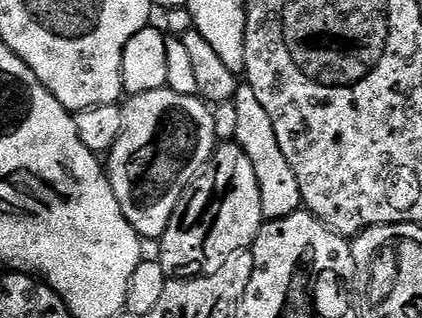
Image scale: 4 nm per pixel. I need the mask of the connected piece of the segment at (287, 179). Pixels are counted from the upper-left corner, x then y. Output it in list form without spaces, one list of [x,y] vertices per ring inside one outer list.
[[[246,83],[236,88],[233,100],[237,107],[234,144],[241,146],[245,155],[249,155],[249,163],[253,163],[253,171],[257,171],[257,187],[261,187],[261,211],[264,218],[276,221],[290,213],[300,212],[303,204],[301,187],[297,183],[297,175],[293,175],[293,167],[289,167],[289,159],[285,159],[281,152],[281,143],[277,143],[277,135],[265,107],[261,107],[257,95],[253,95],[250,85]]]

